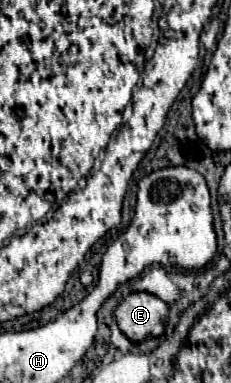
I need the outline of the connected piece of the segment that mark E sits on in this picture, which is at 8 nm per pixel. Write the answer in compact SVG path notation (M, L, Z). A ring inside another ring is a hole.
M132 293L118 305L114 315L122 333L130 341L140 343L164 333L168 305L152 293Z

